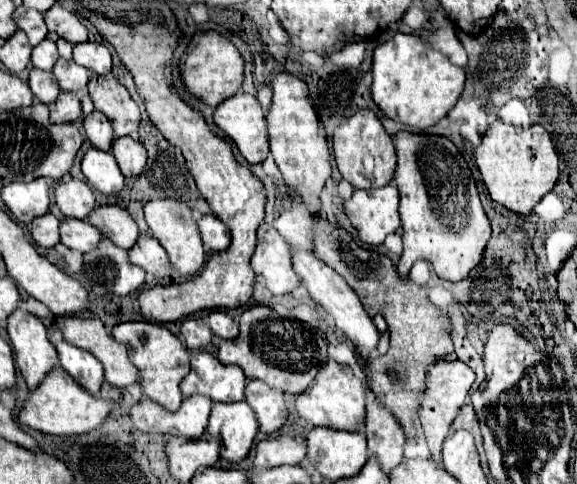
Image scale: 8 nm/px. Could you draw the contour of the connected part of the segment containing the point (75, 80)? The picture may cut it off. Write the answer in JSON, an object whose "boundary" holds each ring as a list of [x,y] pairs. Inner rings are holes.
{"boundary":[[[59,58],[57,64],[53,66],[53,74],[63,92],[77,92],[79,88],[85,88],[89,82],[89,70],[81,68],[73,60]]]}

